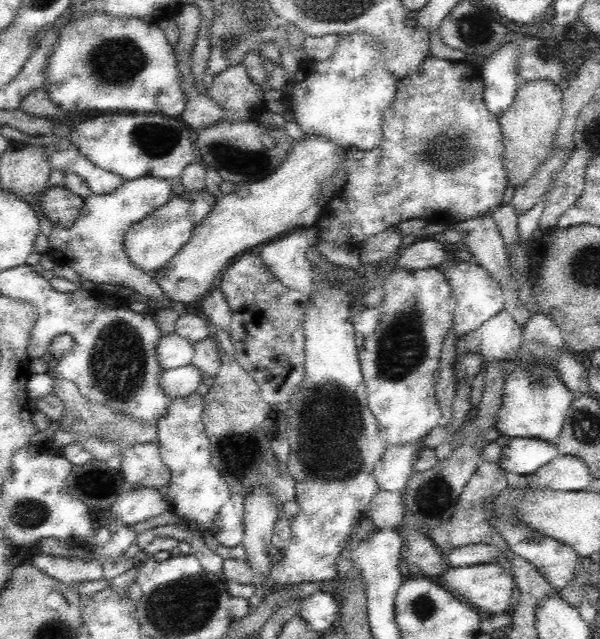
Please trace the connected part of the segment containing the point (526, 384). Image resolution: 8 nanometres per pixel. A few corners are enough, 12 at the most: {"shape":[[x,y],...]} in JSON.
{"shape":[[551,315],[523,326],[495,428],[555,444],[573,393]]}

